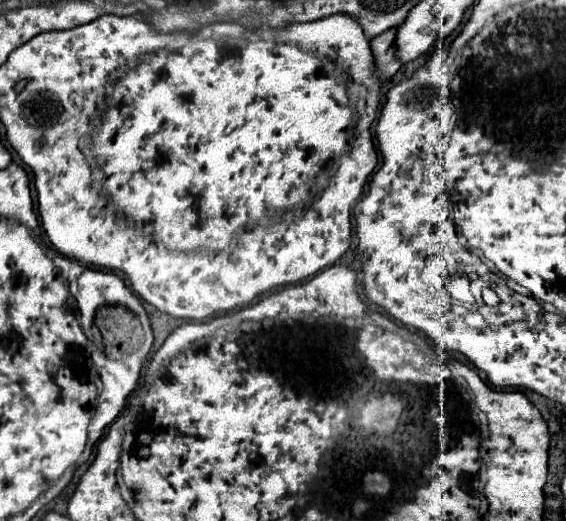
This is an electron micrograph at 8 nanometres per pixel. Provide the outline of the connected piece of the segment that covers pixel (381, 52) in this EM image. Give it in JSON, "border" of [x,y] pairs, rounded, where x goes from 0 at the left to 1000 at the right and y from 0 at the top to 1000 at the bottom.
{"border":[[[693,52],[654,79],[671,152],[689,152],[710,129],[710,117],[700,106],[700,83],[696,83],[700,60],[703,60],[703,52]]]}

